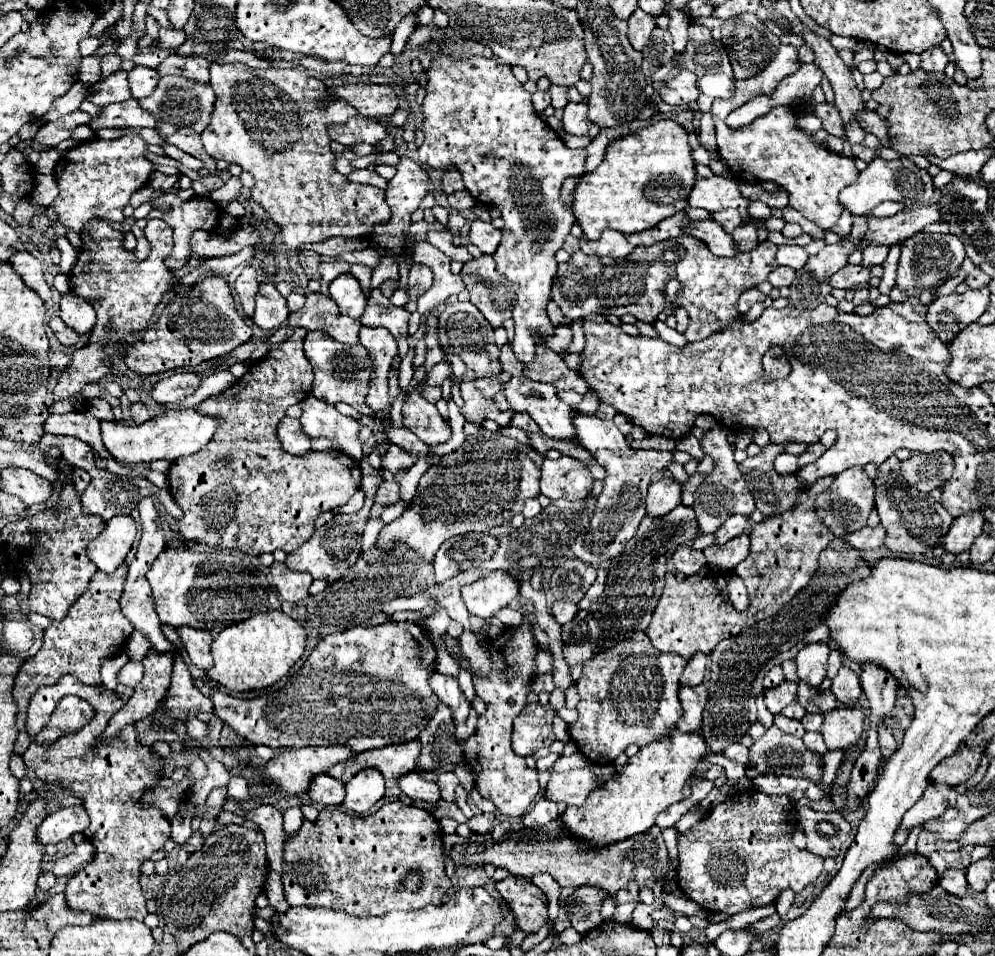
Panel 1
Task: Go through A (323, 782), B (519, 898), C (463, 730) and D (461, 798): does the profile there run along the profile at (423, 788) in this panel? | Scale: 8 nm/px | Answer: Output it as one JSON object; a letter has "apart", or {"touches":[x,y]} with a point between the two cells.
{"A":"apart","B":"apart","C":"apart","D":"apart"}

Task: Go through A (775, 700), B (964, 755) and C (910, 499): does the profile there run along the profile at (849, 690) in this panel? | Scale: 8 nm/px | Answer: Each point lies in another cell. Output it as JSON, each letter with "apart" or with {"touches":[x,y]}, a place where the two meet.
{"A":"apart","B":"apart","C":"apart"}

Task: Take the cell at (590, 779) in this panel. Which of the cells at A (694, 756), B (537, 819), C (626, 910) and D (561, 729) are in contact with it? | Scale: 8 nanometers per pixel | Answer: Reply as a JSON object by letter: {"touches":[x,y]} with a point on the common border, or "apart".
{"A":{"touches":[587,796]},"B":{"touches":[550,800]},"C":"apart","D":"apart"}

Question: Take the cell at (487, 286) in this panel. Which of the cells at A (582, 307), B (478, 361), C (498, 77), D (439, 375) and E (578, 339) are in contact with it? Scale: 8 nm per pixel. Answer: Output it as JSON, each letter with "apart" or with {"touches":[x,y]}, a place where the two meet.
{"A":"apart","B":{"touches":[482,314]},"C":{"touches":[508,281]},"D":"apart","E":"apart"}

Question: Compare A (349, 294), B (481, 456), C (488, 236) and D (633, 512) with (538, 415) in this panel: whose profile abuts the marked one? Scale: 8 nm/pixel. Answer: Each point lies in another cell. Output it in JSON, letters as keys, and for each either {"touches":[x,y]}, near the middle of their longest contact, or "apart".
{"A":"apart","B":"apart","C":"apart","D":{"touches":[576,430]}}

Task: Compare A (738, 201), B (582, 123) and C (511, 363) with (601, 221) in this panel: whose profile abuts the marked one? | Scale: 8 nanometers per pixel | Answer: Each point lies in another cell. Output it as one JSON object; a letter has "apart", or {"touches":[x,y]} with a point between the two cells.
{"A":{"touches":[691,191]},"B":"apart","C":"apart"}

